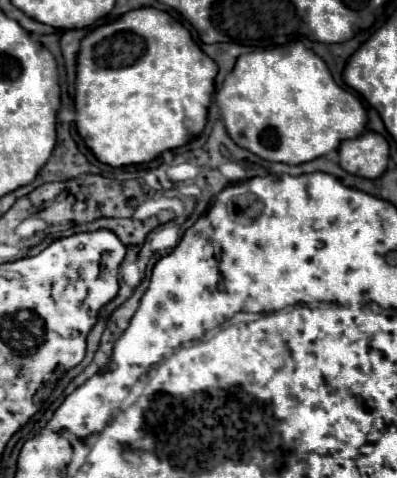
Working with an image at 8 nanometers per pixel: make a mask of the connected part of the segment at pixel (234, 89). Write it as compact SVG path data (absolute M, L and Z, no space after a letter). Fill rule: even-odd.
M301 41L271 49L256 49L241 55L233 71L225 77L223 87L217 91L215 103L221 111L227 133L239 147L249 149L265 161L279 161L287 165L307 163L331 151L337 151L341 141L359 137L367 125L367 111L361 99L339 87L333 81L325 61L307 49Z

